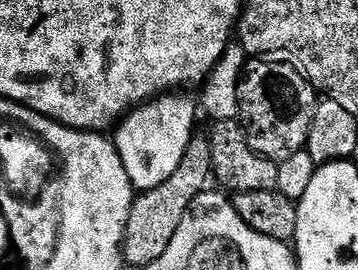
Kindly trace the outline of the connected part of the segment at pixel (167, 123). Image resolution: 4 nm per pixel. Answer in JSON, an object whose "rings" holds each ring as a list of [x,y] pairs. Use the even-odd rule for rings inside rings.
{"rings":[[[159,94],[153,100],[148,100],[127,112],[117,125],[112,143],[120,154],[123,170],[138,192],[147,192],[160,186],[160,182],[168,182],[168,178],[176,174],[176,166],[180,166],[188,150],[190,139],[196,134],[196,104],[193,99],[190,101],[186,96],[189,95]]]}

